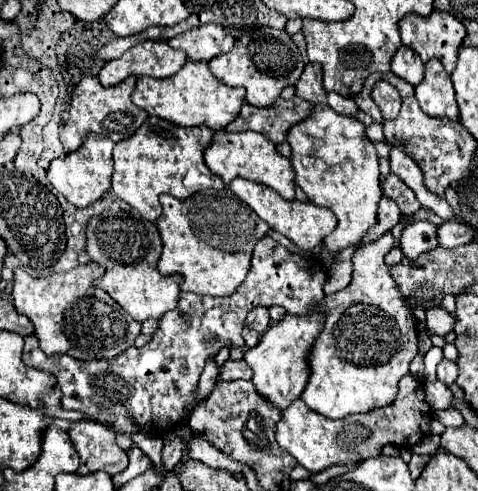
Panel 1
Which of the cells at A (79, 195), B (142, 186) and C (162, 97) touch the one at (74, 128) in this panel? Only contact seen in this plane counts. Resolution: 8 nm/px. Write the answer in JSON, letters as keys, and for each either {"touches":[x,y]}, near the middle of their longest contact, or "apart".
{"A":{"touches":[85,137]},"B":{"touches":[134,132]},"C":{"touches":[133,102]}}

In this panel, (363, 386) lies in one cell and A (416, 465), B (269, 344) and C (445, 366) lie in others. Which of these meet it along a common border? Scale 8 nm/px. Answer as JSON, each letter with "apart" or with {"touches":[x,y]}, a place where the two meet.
{"A":"apart","B":{"touches":[309,351]},"C":"apart"}

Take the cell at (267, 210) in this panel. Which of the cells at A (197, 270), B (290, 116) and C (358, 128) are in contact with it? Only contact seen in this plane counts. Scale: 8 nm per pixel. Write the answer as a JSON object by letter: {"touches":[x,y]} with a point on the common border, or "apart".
{"A":{"touches":[249,206]},"B":"apart","C":{"touches":[333,214]}}

